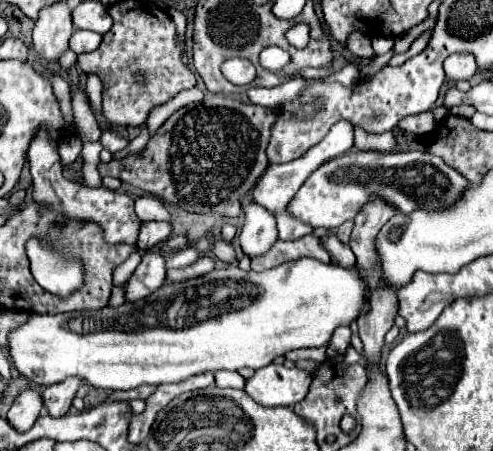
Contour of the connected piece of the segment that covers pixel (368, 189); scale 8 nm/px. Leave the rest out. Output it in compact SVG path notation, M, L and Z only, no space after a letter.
M352 151L320 165L290 201L290 213L314 229L336 229L344 221L354 219L358 209L362 209L370 197L386 197L386 201L392 201L398 211L412 213L414 209L444 209L446 205L452 205L458 201L466 185L466 177L456 169L450 169L440 157L426 151Z

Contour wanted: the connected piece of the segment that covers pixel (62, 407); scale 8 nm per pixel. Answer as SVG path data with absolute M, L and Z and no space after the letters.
M68 377L66 381L60 381L58 385L50 385L44 389L42 399L44 399L44 407L48 409L48 413L52 417L62 417L70 411L72 399L76 397L78 387L84 383L82 377Z

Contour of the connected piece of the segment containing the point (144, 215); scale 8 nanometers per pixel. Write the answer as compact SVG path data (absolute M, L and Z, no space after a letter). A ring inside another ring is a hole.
M144 195L136 199L136 215L140 215L140 221L168 221L170 213L164 207L164 201L152 195Z

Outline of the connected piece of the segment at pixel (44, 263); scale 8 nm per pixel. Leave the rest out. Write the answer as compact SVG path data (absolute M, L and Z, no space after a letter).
M30 239L26 251L30 257L30 271L36 283L46 291L58 297L68 297L82 285L82 265L78 259L66 259L38 239Z

